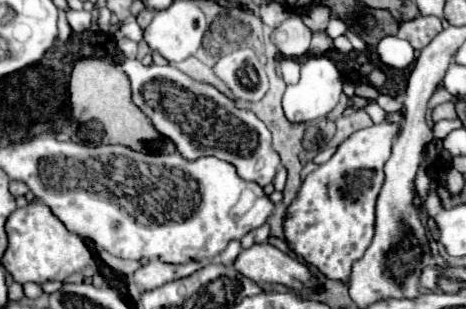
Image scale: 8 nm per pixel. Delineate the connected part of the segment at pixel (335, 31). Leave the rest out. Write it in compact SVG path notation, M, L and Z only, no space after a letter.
M330 19L326 31L328 31L328 35L330 35L332 39L336 39L336 37L340 37L342 33L346 33L346 29L348 29L346 21L342 21L342 19Z

